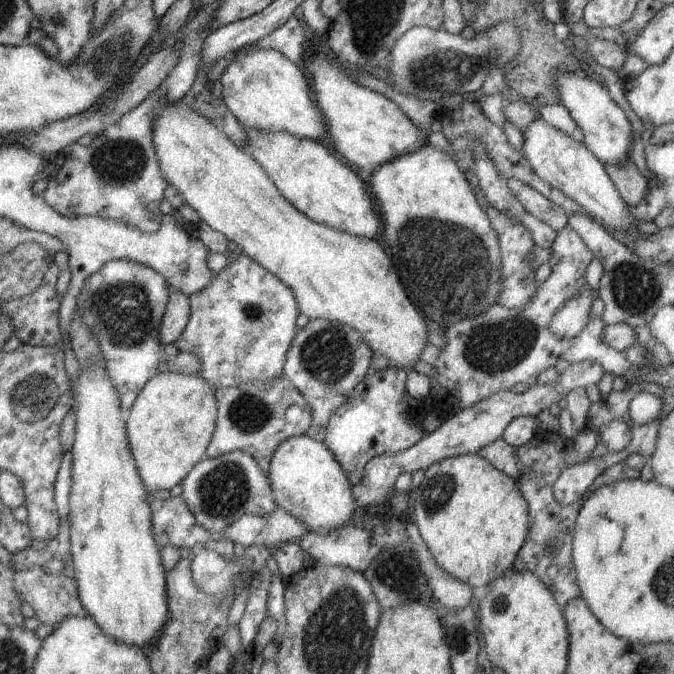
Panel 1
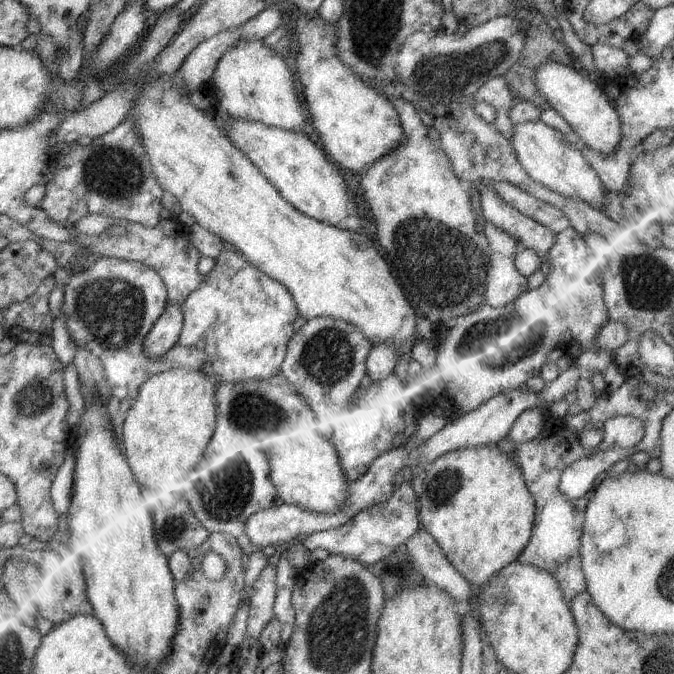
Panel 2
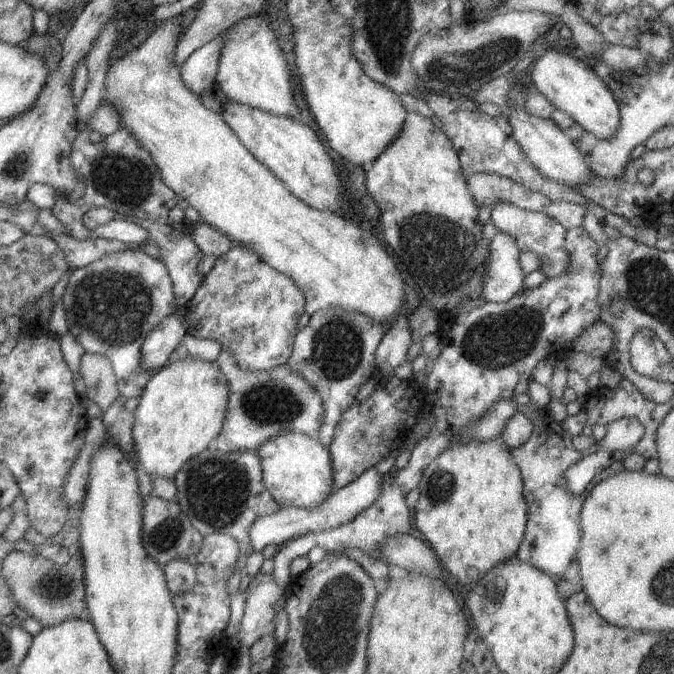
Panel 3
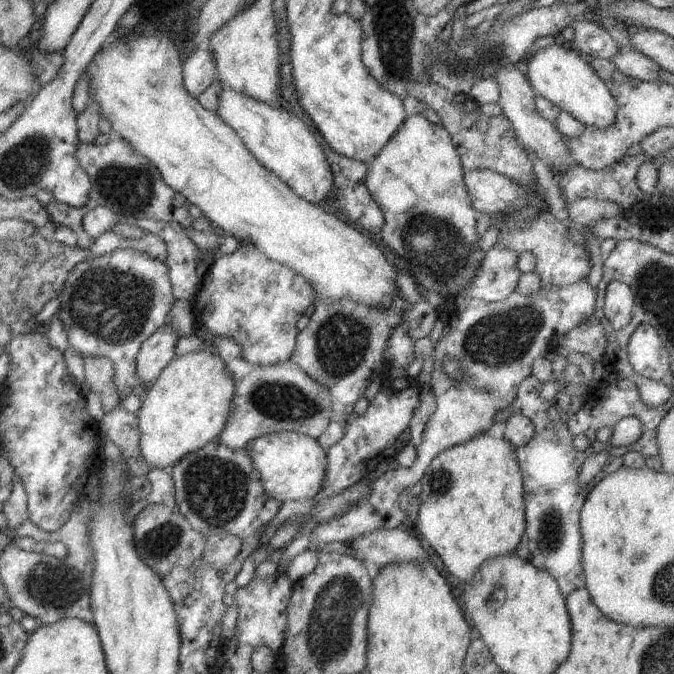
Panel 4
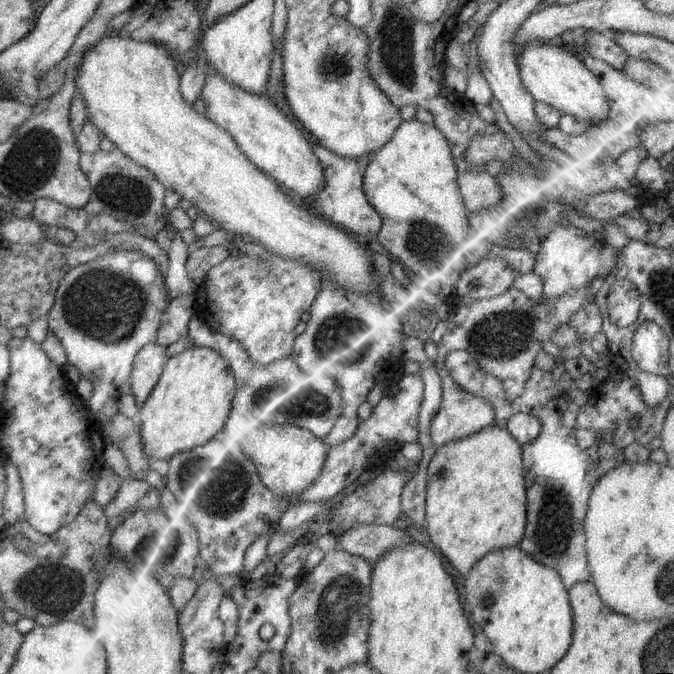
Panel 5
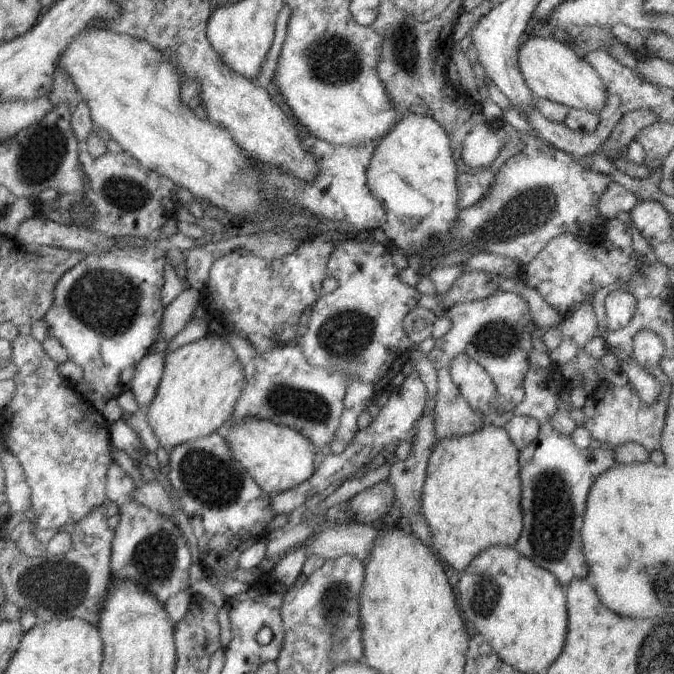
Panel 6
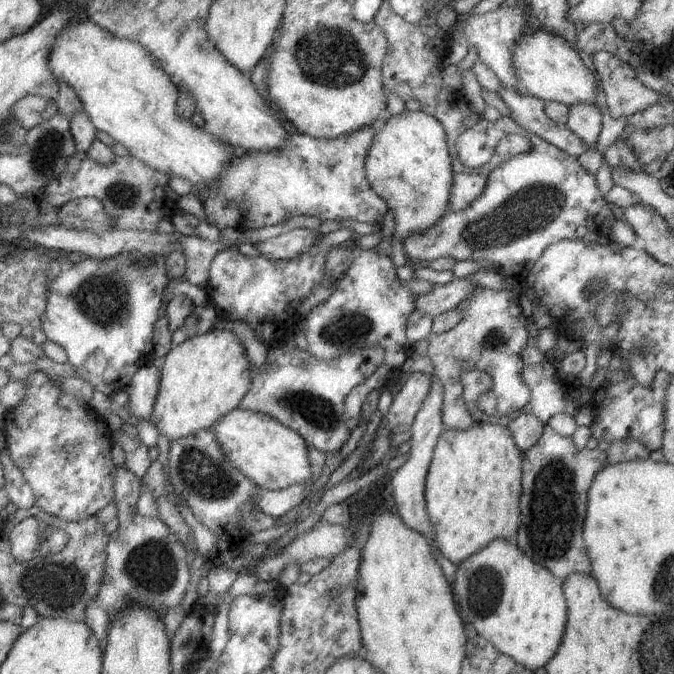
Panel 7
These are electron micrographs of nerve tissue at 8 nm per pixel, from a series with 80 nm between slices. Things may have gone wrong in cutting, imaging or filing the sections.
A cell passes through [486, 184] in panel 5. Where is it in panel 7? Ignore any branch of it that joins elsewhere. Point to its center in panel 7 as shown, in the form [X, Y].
[465, 188]

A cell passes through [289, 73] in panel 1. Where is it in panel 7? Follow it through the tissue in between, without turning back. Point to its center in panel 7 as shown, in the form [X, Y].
[241, 25]

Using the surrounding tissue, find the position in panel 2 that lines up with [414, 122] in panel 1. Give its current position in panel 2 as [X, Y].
[409, 125]

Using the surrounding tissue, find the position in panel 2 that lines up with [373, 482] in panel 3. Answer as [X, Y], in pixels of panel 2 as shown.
[378, 479]

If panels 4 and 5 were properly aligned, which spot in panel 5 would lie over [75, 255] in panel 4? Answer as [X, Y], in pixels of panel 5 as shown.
[72, 258]

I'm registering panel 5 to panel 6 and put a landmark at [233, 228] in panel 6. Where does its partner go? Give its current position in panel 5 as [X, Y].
[230, 231]

